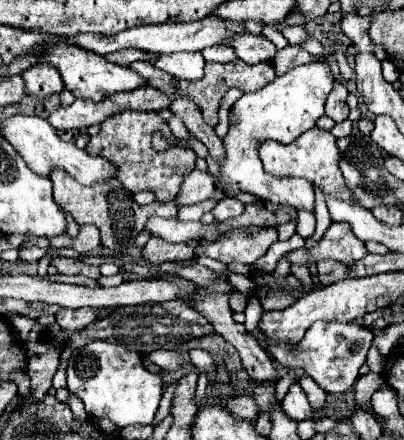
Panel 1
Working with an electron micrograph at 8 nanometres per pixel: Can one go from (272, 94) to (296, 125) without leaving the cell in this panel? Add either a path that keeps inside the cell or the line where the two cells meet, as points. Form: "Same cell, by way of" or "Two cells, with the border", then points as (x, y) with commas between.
Same cell, by way of (280, 109)

